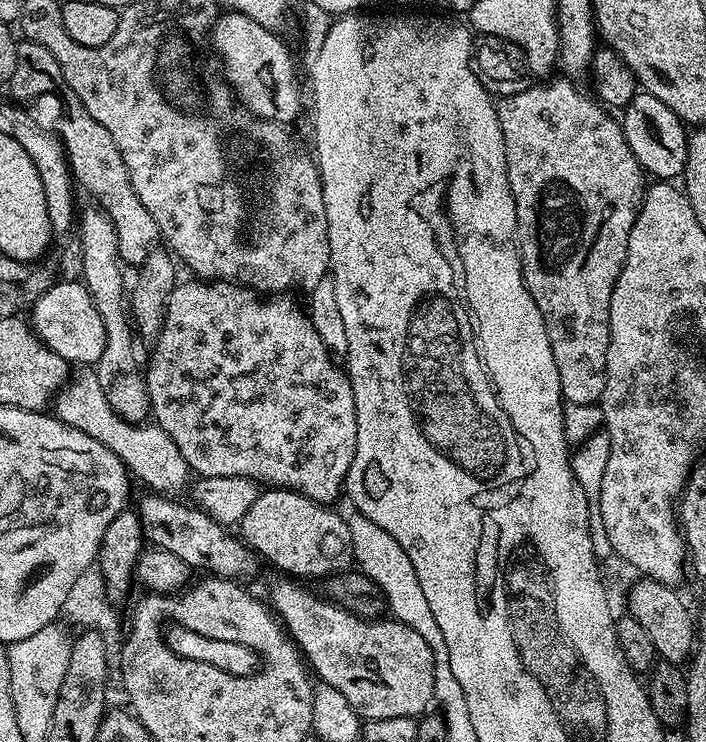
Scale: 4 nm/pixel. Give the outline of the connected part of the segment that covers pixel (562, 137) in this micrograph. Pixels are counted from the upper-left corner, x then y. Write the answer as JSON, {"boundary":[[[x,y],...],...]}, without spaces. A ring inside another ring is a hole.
{"boundary":[[[548,78],[543,82],[533,83],[526,90],[518,94],[499,97],[495,101],[498,122],[502,126],[502,138],[506,146],[506,162],[508,163],[508,177],[510,190],[514,194],[516,207],[516,243],[520,250],[520,265],[524,284],[530,290],[538,310],[542,310],[542,318],[546,322],[546,330],[550,338],[550,350],[554,354],[554,362],[558,366],[560,389],[568,404],[599,404],[600,395],[606,386],[606,350],[610,338],[610,298],[614,294],[614,286],[618,282],[618,274],[626,262],[626,250],[630,242],[630,230],[634,226],[636,216],[640,213],[640,204],[644,200],[646,191],[646,173],[640,163],[634,158],[630,146],[624,137],[621,121],[616,120],[611,111],[605,110],[591,95],[583,96],[575,88],[573,81],[568,78],[556,80]]]}

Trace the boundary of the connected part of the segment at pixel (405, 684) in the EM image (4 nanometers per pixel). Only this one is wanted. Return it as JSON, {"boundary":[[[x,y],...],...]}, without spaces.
{"boundary":[[[292,578],[276,580],[269,590],[267,599],[270,607],[282,621],[287,633],[296,641],[305,661],[313,673],[323,683],[334,686],[345,696],[346,702],[354,706],[361,721],[385,720],[386,718],[419,717],[425,711],[424,700],[433,699],[434,662],[431,655],[426,654],[424,639],[410,626],[400,623],[395,618],[364,619],[340,607],[339,604],[314,596],[299,588]]]}

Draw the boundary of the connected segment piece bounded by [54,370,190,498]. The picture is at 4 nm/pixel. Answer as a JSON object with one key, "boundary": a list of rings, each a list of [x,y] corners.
{"boundary":[[[80,370],[71,377],[56,394],[54,401],[54,415],[66,426],[74,426],[74,430],[82,430],[82,434],[90,434],[102,446],[106,446],[124,463],[125,468],[133,477],[136,476],[145,484],[145,489],[156,494],[163,494],[169,498],[177,495],[179,488],[187,489],[190,484],[190,469],[186,458],[182,458],[182,450],[166,434],[166,430],[159,428],[154,422],[132,424],[123,420],[106,402],[102,394],[102,386],[98,386],[95,371]]]}

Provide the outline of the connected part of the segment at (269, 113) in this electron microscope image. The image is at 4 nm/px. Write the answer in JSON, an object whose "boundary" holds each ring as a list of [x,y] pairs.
{"boundary":[[[228,10],[217,19],[212,28],[210,43],[215,55],[220,57],[222,71],[228,85],[236,93],[239,103],[247,108],[254,116],[261,116],[263,120],[289,122],[300,116],[300,80],[296,77],[296,64],[292,61],[292,54],[287,46],[272,33],[273,29],[266,24],[254,22],[244,12]]]}

